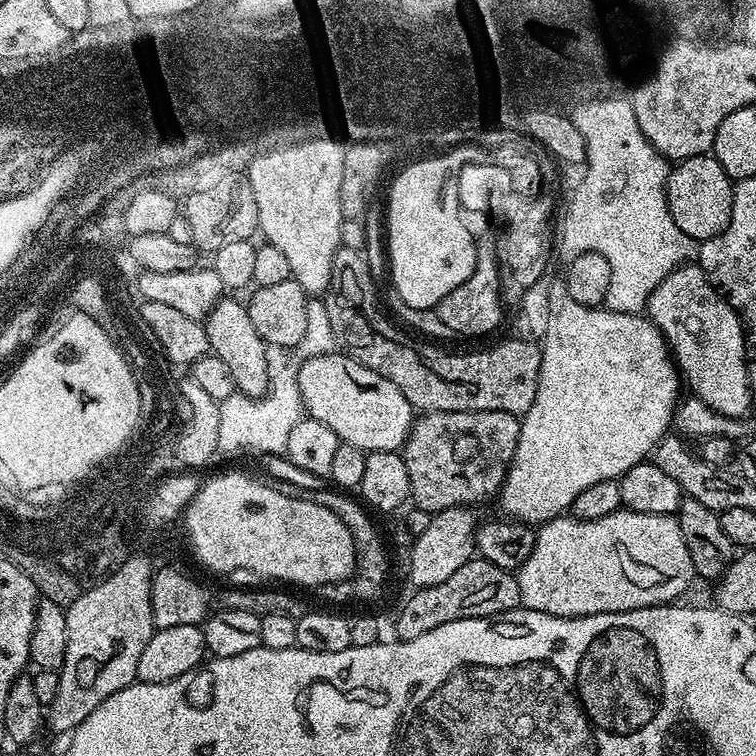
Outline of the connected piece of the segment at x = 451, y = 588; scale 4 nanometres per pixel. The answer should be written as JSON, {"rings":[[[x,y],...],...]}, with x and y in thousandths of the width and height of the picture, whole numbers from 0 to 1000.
{"rings":[[[634,738],[606,749],[606,754],[601,754],[590,770],[579,770],[579,775],[567,778],[550,778],[546,784],[530,802],[529,816],[524,820],[522,840],[530,847],[546,847],[553,844],[553,839],[563,839],[563,833],[574,833],[574,828],[590,828],[590,823],[611,817],[659,815],[689,798],[687,766],[667,751],[653,749],[653,743]]]}

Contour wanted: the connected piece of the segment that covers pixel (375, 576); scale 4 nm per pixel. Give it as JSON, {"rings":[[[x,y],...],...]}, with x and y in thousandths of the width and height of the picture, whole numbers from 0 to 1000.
{"rings":[[[364,634],[358,636],[358,642],[362,648],[368,648],[368,653],[378,653],[378,659],[407,660],[421,669],[431,669],[431,675],[437,675],[442,680],[447,680],[447,685],[452,685],[452,690],[459,696],[468,712],[471,755],[459,767],[450,767],[444,772],[427,774],[426,784],[429,783],[430,791],[440,794],[444,799],[466,799],[470,794],[495,792],[507,780],[508,771],[513,767],[513,735],[508,731],[508,720],[503,716],[503,709],[497,705],[497,698],[492,694],[491,685],[485,683],[488,679],[484,676],[483,668],[470,660],[466,663],[460,657],[464,655],[456,653],[450,648],[440,648],[434,643],[426,647],[407,648],[401,643],[392,643],[385,638]]]}

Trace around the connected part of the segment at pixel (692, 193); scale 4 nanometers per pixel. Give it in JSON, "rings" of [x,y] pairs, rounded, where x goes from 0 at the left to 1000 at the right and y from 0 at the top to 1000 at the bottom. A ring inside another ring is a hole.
{"rings":[[[940,204],[898,213],[885,226],[881,241],[881,267],[886,288],[897,294],[897,304],[914,317],[930,320],[955,310],[968,287],[968,251],[971,239],[955,225]]]}

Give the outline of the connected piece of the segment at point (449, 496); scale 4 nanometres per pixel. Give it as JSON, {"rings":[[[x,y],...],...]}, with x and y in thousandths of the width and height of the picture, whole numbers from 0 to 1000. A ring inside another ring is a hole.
{"rings":[[[632,542],[631,545],[563,545],[545,561],[534,582],[532,602],[537,627],[542,627],[542,661],[549,671],[569,679],[591,672],[630,669],[634,661],[660,652],[685,590],[688,556],[673,545]]]}

